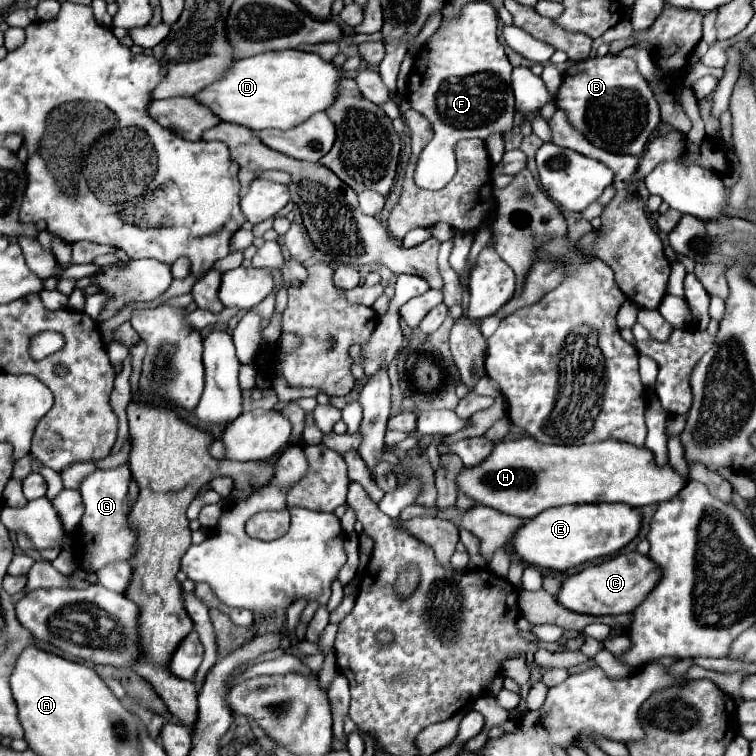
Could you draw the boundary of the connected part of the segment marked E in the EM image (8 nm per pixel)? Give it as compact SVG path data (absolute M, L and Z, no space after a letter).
M600 503L600 505L566 505L560 509L548 509L540 517L528 519L528 523L512 537L510 545L514 553L526 563L542 569L566 571L570 567L608 557L626 547L642 529L642 513L638 507L624 503Z

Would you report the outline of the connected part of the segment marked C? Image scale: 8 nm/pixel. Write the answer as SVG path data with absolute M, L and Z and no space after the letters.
M636 551L626 555L616 555L598 565L588 565L584 571L576 575L570 575L562 583L556 601L566 609L572 609L576 613L588 613L588 615L632 613L636 605L640 605L646 599L646 595L654 589L660 577L662 577L662 569L656 563L652 563L650 557L640 555Z

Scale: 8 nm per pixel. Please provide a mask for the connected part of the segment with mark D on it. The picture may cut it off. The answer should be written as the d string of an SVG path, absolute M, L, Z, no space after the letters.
M298 49L272 51L236 61L224 79L212 83L194 97L228 123L238 123L254 131L270 127L292 129L314 113L326 111L336 101L340 79L342 73L338 67L316 53L304 53Z

